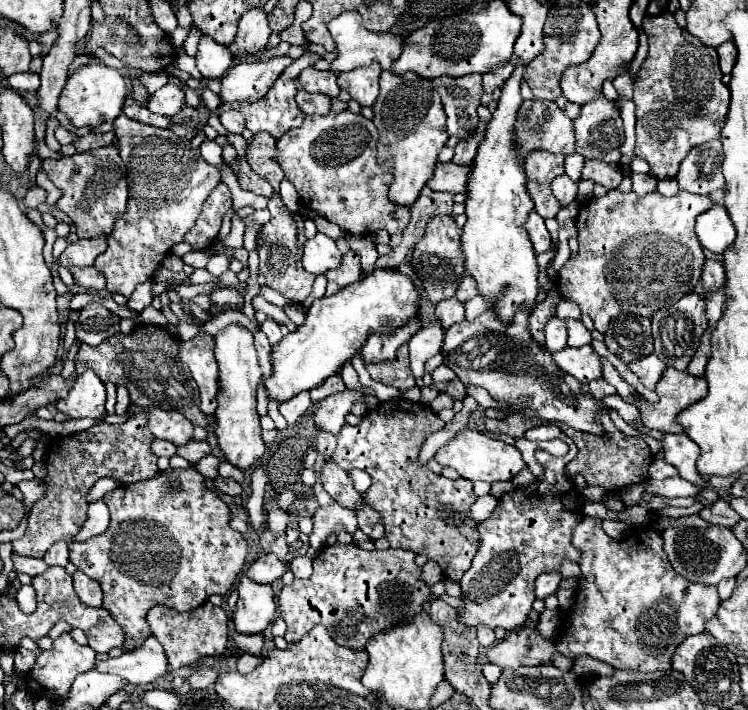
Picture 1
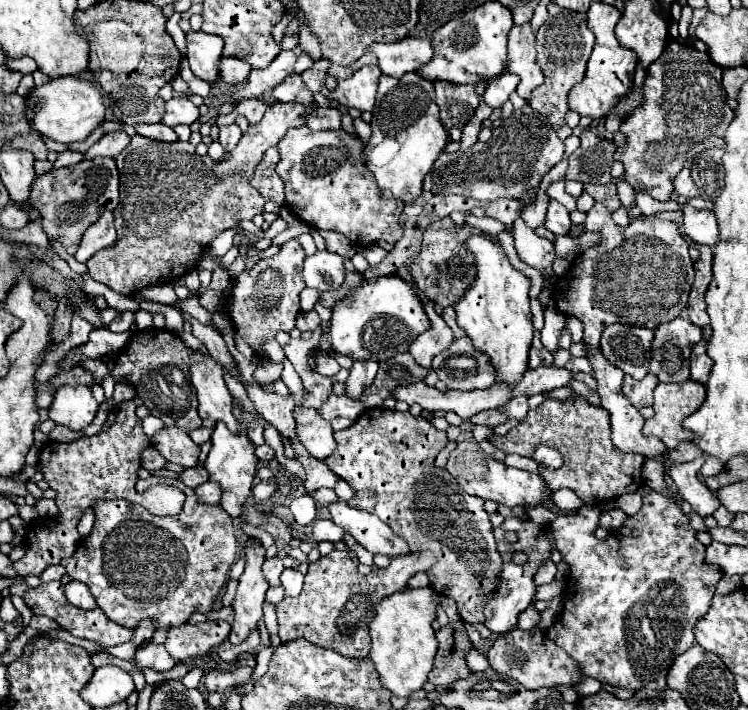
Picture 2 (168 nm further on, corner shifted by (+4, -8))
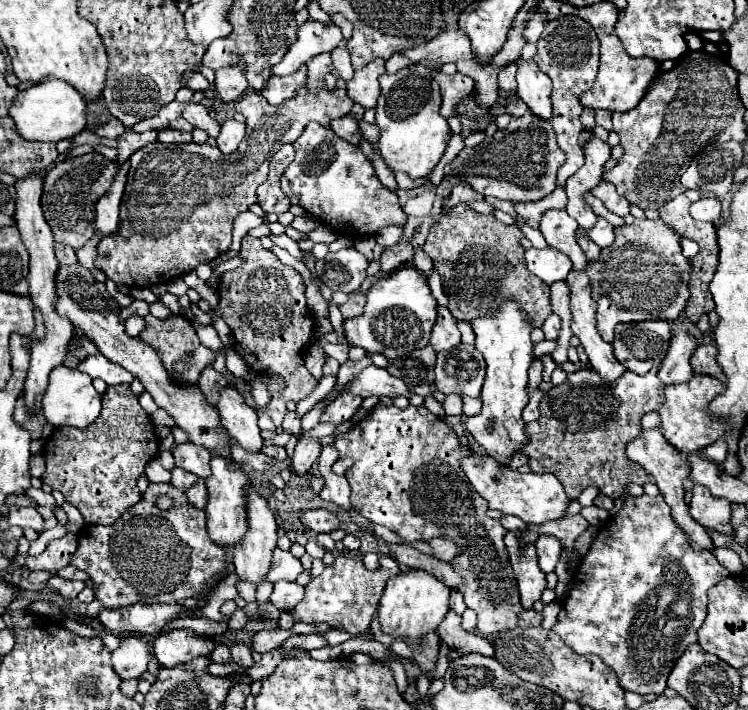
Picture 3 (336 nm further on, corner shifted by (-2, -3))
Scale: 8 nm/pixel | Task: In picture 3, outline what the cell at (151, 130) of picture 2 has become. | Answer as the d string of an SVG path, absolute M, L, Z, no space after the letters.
M162 128L162 130L158 130L158 140L162 144L182 144L182 142L192 142L192 134L190 132L178 132L178 130Z

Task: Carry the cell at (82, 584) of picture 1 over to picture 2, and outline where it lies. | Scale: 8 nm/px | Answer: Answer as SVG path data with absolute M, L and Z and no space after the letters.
M70 581L70 583L64 587L64 593L66 593L66 599L68 599L74 607L80 607L80 609L94 609L94 607L96 607L92 593L90 593L88 587L82 585L80 581Z

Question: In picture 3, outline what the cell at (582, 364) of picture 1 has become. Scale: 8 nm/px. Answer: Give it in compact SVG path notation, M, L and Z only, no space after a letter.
M376 366L364 368L352 382L346 384L346 388L350 388L352 394L362 396L362 398L368 398L368 396L388 396L388 398L406 396L410 398L412 396L410 388L400 378Z

